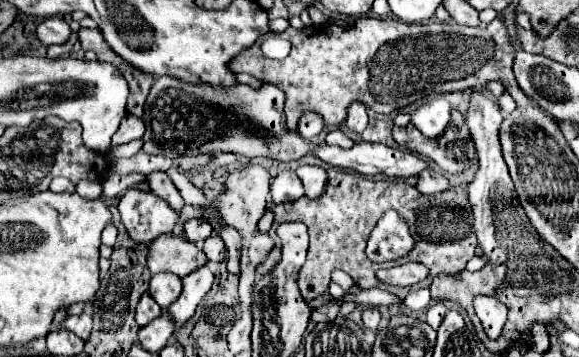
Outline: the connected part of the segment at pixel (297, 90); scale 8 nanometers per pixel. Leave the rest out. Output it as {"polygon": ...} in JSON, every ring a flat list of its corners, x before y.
{"polygon":[[361,17,351,29,341,29,331,23,301,31,289,27,277,33,277,37,289,39,291,43,291,53,283,61,265,59,261,53,261,43,271,35,275,33,257,39,253,47,237,55,229,67,235,73,249,73,285,91,289,129,297,129,297,121,305,111,319,113,325,125,339,127,345,119,345,109,353,101,361,101,377,113,381,113,383,105,389,105,389,111,385,111,385,115,389,115,413,103,419,93,473,89,475,85,483,85,487,77,503,81,505,89,519,89,513,75,513,45,499,17,477,29,457,23,423,25,375,17]]}

